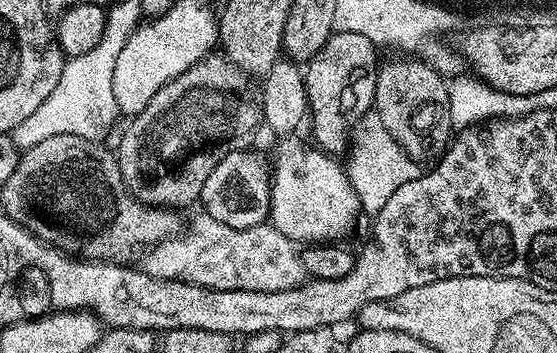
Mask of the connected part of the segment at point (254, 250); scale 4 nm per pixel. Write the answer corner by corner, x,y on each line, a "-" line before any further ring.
198,215
191,221
191,226
184,228
178,237
171,237
167,241
162,241
159,245
152,245
150,249
142,254
141,268
143,272
148,273
151,277
156,277
162,281
184,281
190,285
197,287
205,287
206,289
216,289
217,291
269,291
276,293
277,291
285,291
286,289
296,289
302,285
305,280
303,271
303,259
300,250
297,248
296,242
290,241
285,235
281,235
281,231
277,231
275,226
270,223
261,225
254,225
253,227
245,227
238,229
237,227
229,227
225,223
217,223
217,219
208,217
206,215

